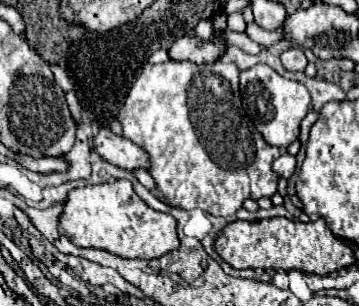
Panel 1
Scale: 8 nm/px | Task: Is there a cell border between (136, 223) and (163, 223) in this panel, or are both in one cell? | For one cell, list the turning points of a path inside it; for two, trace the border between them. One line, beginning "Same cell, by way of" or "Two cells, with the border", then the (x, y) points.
Same cell, by way of (158, 225)

